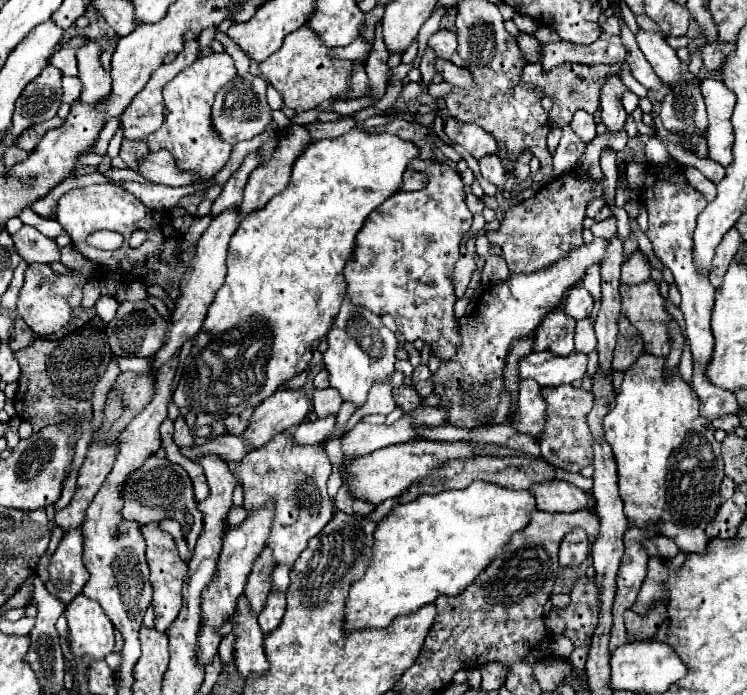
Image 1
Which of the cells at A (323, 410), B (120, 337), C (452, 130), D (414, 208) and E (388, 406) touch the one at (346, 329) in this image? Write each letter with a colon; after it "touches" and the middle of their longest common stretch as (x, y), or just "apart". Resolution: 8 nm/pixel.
A: touches (338, 391)
B: apart
C: apart
D: touches (361, 305)
E: touches (373, 385)

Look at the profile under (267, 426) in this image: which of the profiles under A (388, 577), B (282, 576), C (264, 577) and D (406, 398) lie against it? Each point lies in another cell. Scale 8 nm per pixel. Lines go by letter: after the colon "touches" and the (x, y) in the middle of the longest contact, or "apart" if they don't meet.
A: apart
B: apart
C: apart
D: apart

